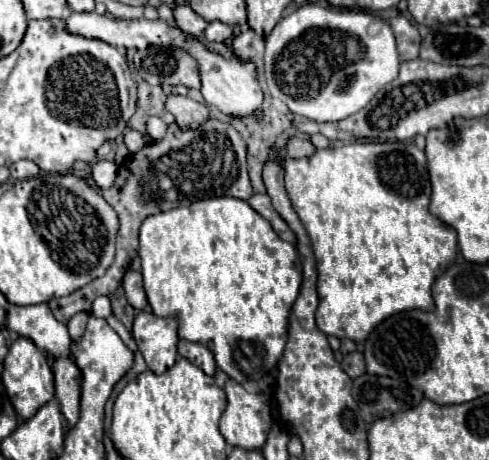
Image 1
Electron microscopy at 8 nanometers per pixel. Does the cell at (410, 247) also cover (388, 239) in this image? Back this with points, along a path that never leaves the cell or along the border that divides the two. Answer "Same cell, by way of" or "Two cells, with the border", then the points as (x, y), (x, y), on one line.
Same cell, by way of (407, 244)

